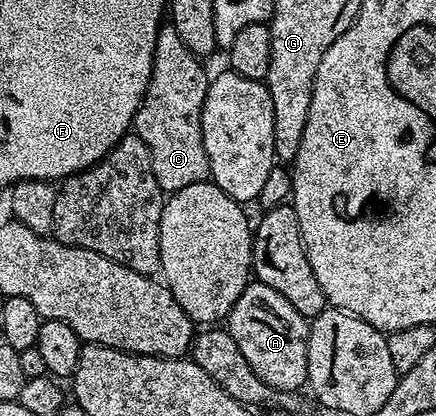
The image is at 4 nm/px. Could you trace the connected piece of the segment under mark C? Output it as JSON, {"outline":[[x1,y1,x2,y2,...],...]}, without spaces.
{"outline":[[171,24,161,25,158,40,154,44,154,60,150,84,146,88,144,98,136,113,134,133,150,148,150,156,154,164,154,176,160,189,165,192,175,192,190,184,198,184,209,177,208,157,202,140,202,108,208,91,209,75,204,75,201,59,186,44,182,44,182,36]]}

